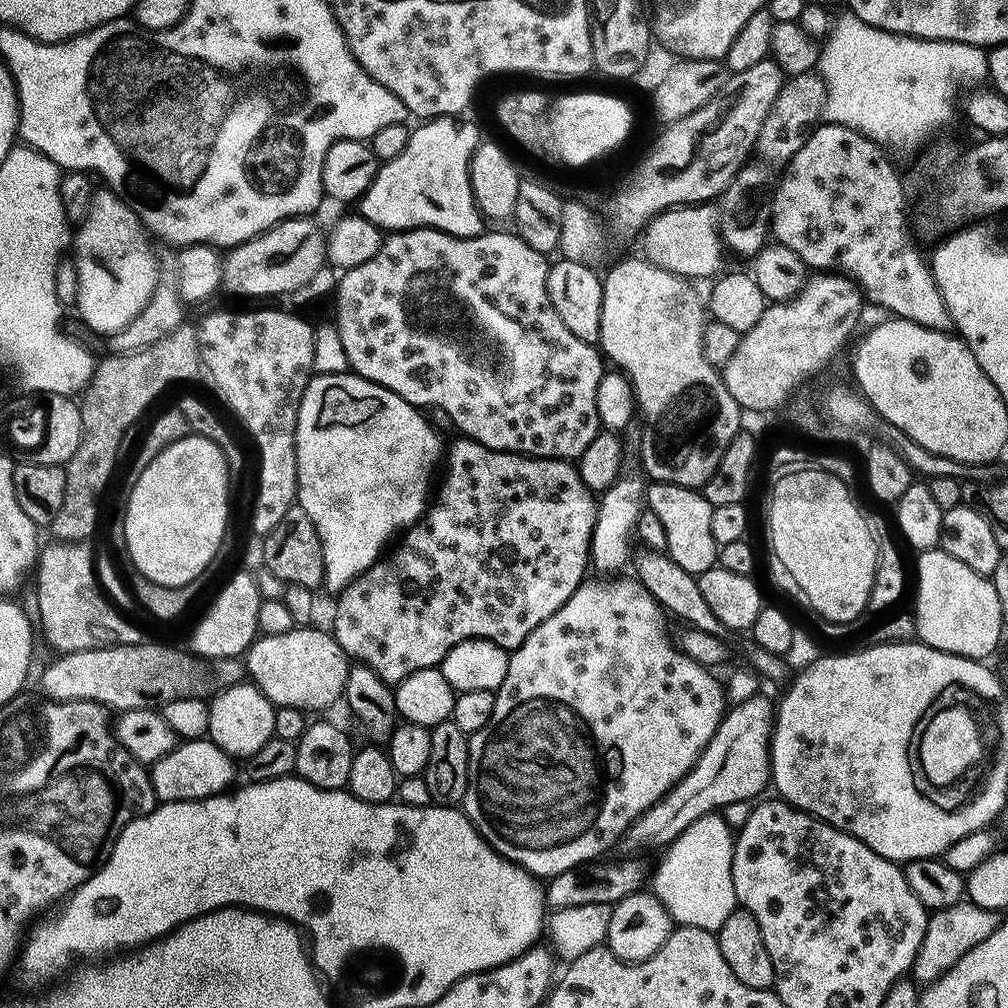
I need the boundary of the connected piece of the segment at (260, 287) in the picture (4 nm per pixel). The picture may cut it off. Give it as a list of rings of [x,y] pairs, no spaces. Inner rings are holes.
[[[293,218],[282,220],[268,231],[259,236],[242,241],[241,244],[229,247],[224,262],[225,289],[229,288],[236,296],[284,296],[287,292],[307,289],[308,283],[318,274],[318,270],[325,267],[326,257],[329,255],[329,241],[312,218]]]

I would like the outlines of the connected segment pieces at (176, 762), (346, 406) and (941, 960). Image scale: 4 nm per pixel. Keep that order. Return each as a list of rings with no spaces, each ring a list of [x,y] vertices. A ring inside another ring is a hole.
[[[207,738],[177,743],[176,748],[170,750],[170,754],[151,765],[150,783],[155,799],[173,804],[219,796],[233,787],[232,779],[236,776],[236,768],[232,764],[235,764],[233,757],[227,756],[214,741]]]
[[[321,372],[313,375],[312,381],[306,386],[302,394],[302,402],[298,410],[298,422],[296,423],[296,461],[298,462],[298,482],[296,483],[296,499],[298,507],[310,514],[310,522],[314,522],[314,530],[318,530],[318,538],[322,546],[322,558],[324,559],[323,587],[329,588],[332,594],[339,594],[354,578],[358,578],[371,564],[375,564],[385,551],[384,543],[397,534],[403,533],[412,527],[421,516],[430,500],[432,484],[432,471],[436,463],[442,460],[442,444],[440,448],[440,436],[432,429],[432,424],[427,420],[421,409],[415,408],[410,402],[398,398],[386,386],[378,386],[366,378],[357,376],[355,372]]]
[[[971,902],[935,909],[929,915],[922,946],[918,946],[918,954],[912,963],[911,979],[920,986],[933,984],[942,974],[946,974],[956,965],[958,958],[962,958],[971,948],[978,946],[978,942],[990,938],[990,934],[1000,922],[1001,917],[997,913]]]

